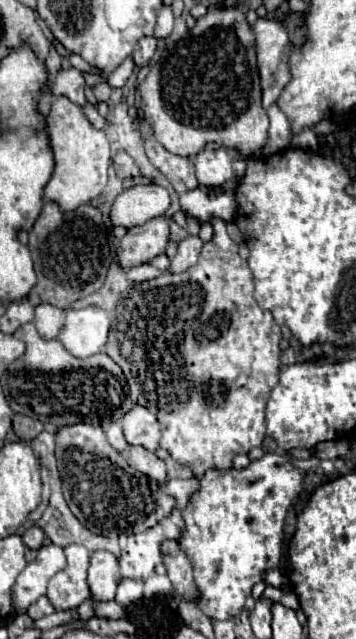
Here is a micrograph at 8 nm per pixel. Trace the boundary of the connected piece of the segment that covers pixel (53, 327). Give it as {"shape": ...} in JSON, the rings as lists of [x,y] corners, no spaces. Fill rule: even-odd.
{"shape":[[[36,305],[34,307],[34,325],[44,339],[54,339],[64,325],[66,311],[54,305]]]}

